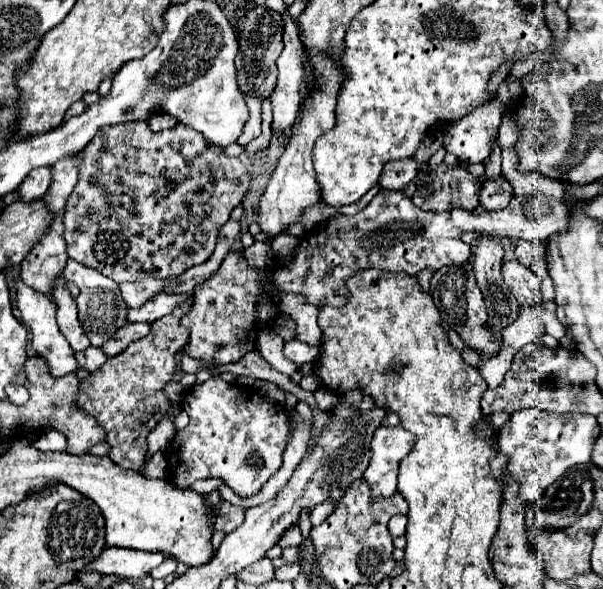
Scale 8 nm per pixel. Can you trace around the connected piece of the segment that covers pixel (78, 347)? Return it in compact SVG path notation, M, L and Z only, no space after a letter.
M60 277L56 283L54 283L54 293L52 293L58 301L58 327L60 327L60 333L68 339L70 347L78 353L78 351L84 351L90 341L88 337L84 335L82 327L80 327L80 321L78 321L78 311L76 311L76 305L74 305L74 299L66 287L66 281Z

